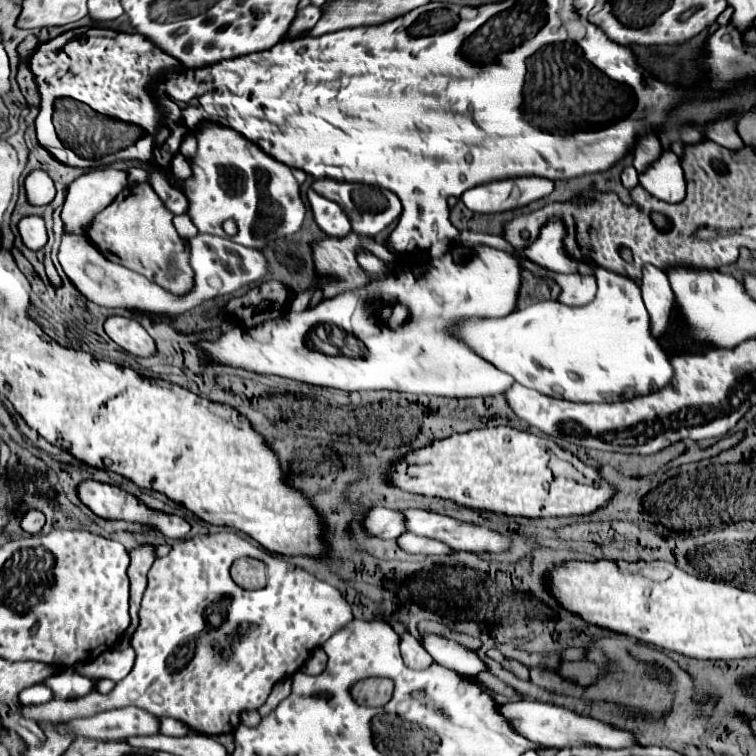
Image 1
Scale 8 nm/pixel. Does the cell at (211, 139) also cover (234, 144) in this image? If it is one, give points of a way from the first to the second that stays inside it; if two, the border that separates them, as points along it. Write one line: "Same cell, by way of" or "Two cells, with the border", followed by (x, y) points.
Same cell, by way of (231, 140)

